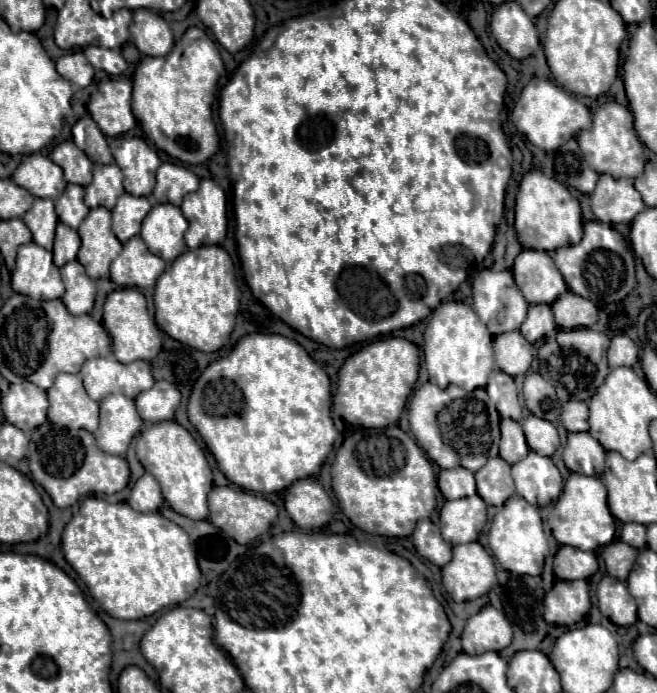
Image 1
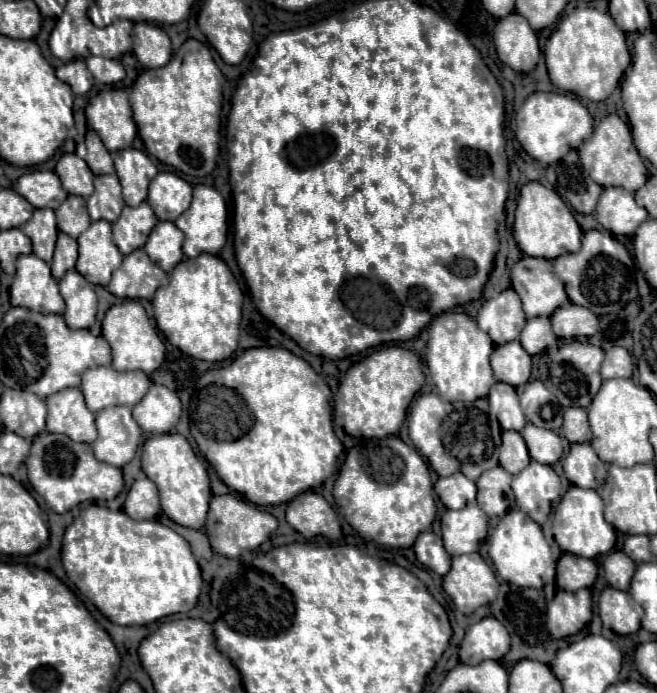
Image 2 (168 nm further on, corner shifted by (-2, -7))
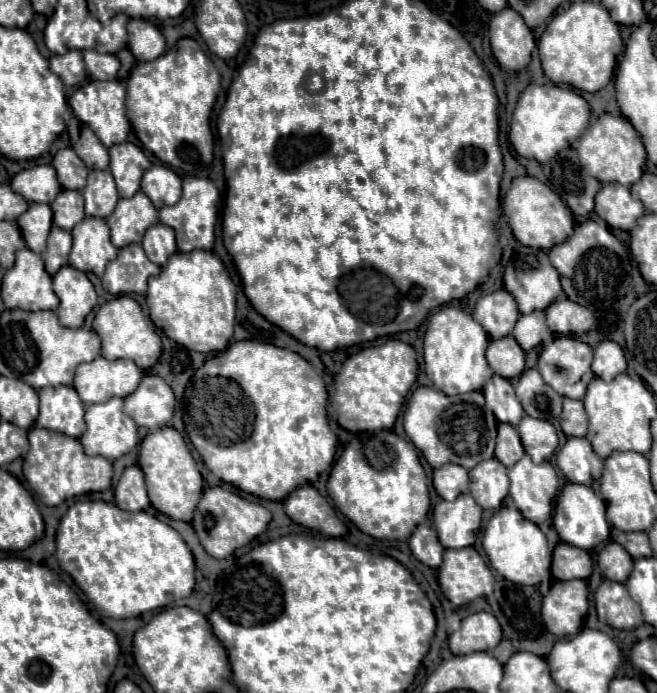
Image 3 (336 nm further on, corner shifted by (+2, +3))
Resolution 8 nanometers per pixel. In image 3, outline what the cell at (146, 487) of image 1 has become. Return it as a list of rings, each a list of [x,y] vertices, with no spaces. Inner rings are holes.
[[[129,466],[125,468],[117,488],[115,488],[115,500],[117,506],[129,512],[139,512],[139,510],[149,510],[151,502],[147,496],[147,486],[145,486],[145,476],[139,466]]]

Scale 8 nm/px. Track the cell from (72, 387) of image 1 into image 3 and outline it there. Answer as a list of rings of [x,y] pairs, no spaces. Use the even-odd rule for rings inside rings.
[[[73,386],[41,388],[39,398],[41,410],[35,422],[39,428],[63,432],[71,438],[79,438],[85,432],[85,406]]]

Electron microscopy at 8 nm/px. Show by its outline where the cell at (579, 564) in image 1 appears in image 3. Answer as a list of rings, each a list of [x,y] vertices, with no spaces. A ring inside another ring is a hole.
[[[557,544],[553,552],[551,572],[557,580],[573,580],[573,578],[589,578],[592,573],[592,558],[588,551],[575,548],[571,544]]]

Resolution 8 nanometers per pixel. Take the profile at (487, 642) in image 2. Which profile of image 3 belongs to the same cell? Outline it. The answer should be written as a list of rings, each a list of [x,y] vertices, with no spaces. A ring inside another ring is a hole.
[[[477,612],[461,622],[461,628],[449,636],[453,654],[471,654],[477,650],[491,652],[501,642],[501,628],[493,614]]]

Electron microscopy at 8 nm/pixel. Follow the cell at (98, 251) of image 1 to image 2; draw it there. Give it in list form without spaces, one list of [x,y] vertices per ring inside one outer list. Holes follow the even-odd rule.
[[[107,220],[91,222],[91,226],[77,238],[79,258],[77,272],[87,278],[91,284],[107,286],[115,268],[119,268],[123,254],[113,244],[111,224]]]

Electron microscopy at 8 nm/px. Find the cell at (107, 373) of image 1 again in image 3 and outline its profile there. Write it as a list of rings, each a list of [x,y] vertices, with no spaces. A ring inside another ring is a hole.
[[[103,356],[93,362],[79,364],[75,370],[73,388],[77,390],[77,374],[79,374],[79,398],[83,404],[105,402],[111,396],[125,398],[139,386],[143,378],[143,370],[133,360],[115,360],[109,362]]]

